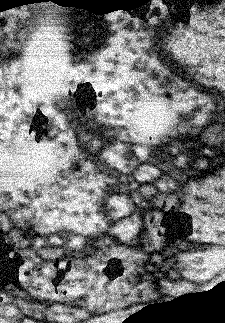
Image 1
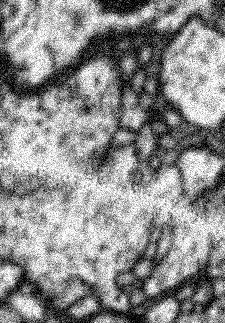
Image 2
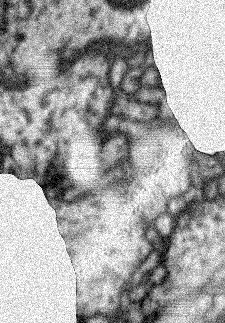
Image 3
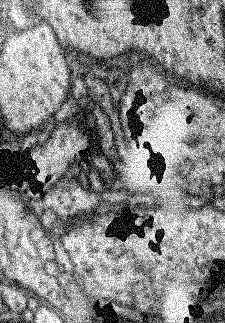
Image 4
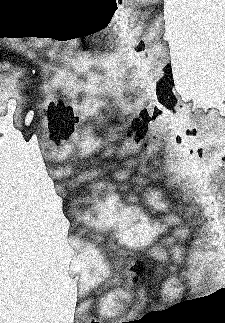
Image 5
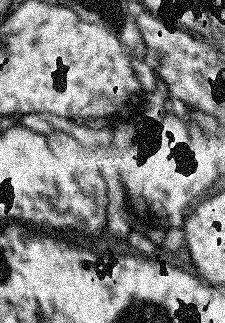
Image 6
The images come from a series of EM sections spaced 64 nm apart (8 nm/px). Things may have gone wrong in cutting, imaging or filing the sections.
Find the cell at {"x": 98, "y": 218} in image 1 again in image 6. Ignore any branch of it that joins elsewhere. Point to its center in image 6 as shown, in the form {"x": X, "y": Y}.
{"x": 47, "y": 63}

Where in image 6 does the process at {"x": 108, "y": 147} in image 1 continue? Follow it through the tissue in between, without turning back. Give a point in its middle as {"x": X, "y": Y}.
{"x": 64, "y": 145}

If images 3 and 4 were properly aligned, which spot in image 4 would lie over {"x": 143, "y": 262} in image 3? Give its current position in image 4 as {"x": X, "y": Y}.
{"x": 66, "y": 257}

